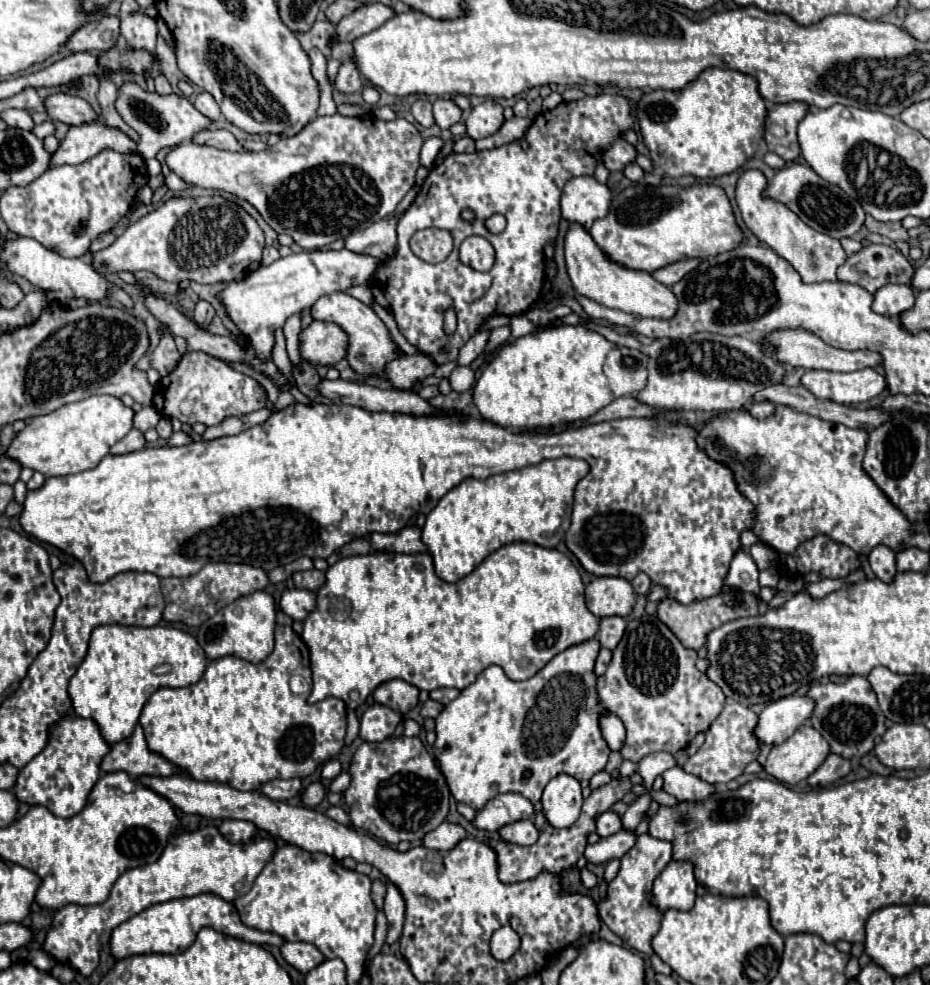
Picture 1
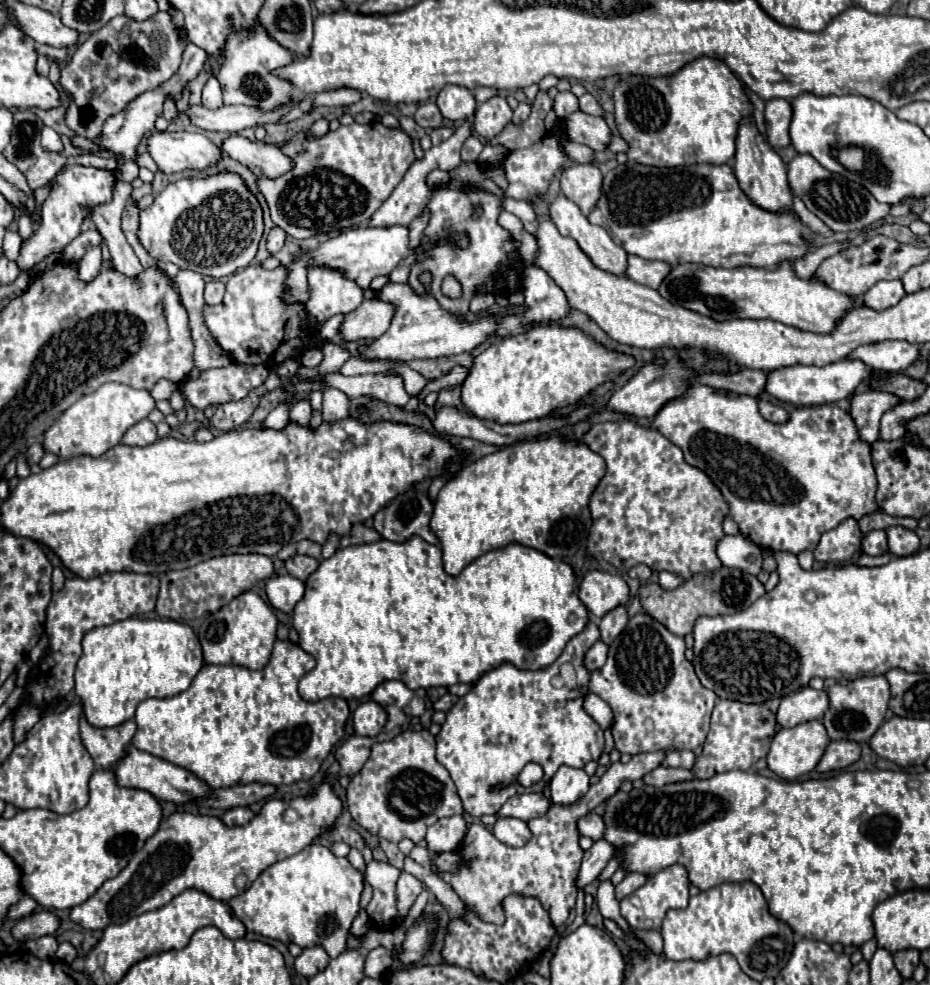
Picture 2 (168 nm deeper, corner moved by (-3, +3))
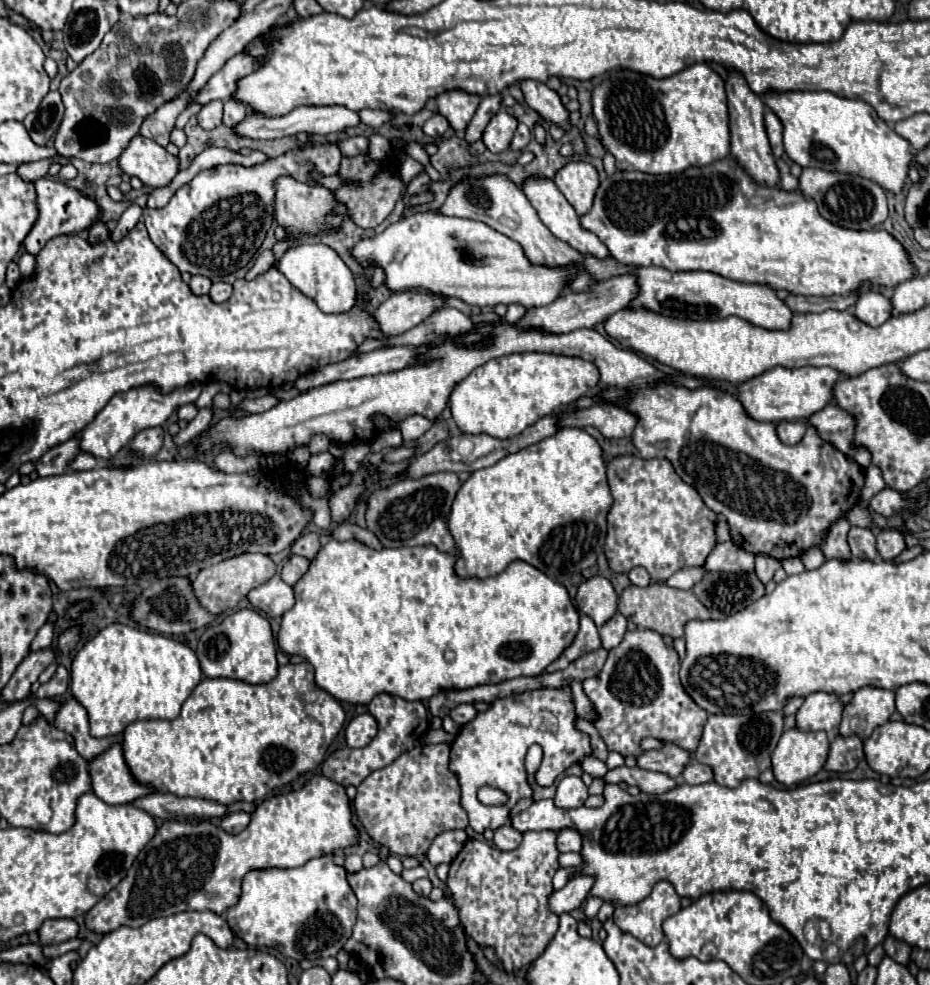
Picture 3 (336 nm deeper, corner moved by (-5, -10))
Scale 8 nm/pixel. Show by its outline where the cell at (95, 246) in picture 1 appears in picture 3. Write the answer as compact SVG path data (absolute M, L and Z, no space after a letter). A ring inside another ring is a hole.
M94 221L94 225L90 225L90 229L88 229L88 241L92 243L92 245L96 245L96 243L102 243L102 241L106 241L110 237L110 233L108 233L108 227L106 227L106 223L104 221Z

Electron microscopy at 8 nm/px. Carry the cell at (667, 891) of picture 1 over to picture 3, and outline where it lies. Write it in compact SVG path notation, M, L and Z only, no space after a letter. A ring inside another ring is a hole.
M668 881L656 883L654 891L638 905L616 905L614 923L620 931L654 947L664 939L662 921L680 911L680 897Z

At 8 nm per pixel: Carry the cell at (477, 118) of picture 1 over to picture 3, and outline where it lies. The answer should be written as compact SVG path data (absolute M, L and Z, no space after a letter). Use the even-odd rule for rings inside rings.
M498 111L498 113L490 119L488 127L484 129L484 137L482 137L484 145L486 145L492 153L502 153L504 149L510 147L510 141L512 141L512 135L514 135L514 131L516 131L516 125L518 125L516 117L512 117L512 115L506 113L506 111Z

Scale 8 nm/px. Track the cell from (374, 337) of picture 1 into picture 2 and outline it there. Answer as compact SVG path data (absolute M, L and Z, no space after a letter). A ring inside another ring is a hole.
M310 270L310 300L306 302L308 322L323 324L336 314L348 314L360 308L364 292L352 280L336 270Z

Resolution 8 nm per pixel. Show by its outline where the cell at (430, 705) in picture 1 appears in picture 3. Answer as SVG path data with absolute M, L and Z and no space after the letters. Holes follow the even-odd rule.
M458 705L458 707L454 707L452 711L450 711L450 717L458 723L458 725L466 725L466 723L470 723L474 717L478 715L478 711L476 711L476 707L474 705Z

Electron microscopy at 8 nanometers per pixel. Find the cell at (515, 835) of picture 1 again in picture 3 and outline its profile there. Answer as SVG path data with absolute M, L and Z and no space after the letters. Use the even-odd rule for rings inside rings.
M506 823L494 831L494 845L500 851L512 851L520 845L520 841L522 841L522 833L516 831L510 823Z

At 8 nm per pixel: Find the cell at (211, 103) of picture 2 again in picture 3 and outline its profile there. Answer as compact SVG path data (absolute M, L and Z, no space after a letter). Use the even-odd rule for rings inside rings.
M212 101L198 113L198 125L206 131L222 125L222 101Z

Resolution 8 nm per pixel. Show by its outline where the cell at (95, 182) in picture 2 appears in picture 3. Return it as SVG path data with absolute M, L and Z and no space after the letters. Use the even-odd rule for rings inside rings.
M22 253L22 255L20 255L20 259L18 259L18 267L20 267L20 273L22 273L24 279L30 277L30 275L34 273L34 265L36 265L34 255L30 255L30 253Z

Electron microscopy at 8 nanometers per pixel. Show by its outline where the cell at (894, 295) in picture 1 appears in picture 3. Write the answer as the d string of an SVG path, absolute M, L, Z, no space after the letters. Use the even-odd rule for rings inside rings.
M880 291L862 293L856 301L856 317L870 327L882 325L892 315L890 311L892 311L890 299Z

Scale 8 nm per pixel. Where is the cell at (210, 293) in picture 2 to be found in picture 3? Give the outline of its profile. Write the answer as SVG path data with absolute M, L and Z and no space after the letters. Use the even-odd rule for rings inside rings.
M218 281L218 283L214 283L212 289L210 289L210 299L212 299L214 303L224 303L230 295L232 295L232 285L230 285L230 283Z

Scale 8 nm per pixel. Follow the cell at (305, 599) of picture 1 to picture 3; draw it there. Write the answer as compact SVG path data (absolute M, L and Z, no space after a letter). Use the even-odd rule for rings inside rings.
M274 575L260 587L254 587L248 593L248 601L268 617L282 617L294 607L294 591L280 579L280 575Z

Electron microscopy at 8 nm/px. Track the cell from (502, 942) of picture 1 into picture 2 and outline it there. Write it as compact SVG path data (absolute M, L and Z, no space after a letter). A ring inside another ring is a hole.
M650 752L650 754L636 754L628 764L614 762L598 784L590 786L590 790L572 806L550 806L548 812L540 818L532 818L528 822L528 828L532 832L532 838L528 844L520 848L506 846L496 840L496 836L486 830L482 824L472 824L466 832L464 842L460 844L460 852L466 858L474 858L474 862L466 868L462 868L456 874L440 874L444 882L448 882L454 892L460 896L462 902L470 904L472 910L482 920L496 925L504 924L506 918L502 906L502 898L520 892L528 896L536 896L544 908L550 912L552 924L562 926L570 910L576 902L576 872L580 870L584 850L580 848L580 832L576 828L576 820L580 816L586 816L596 806L606 802L610 796L614 796L624 780L638 780L644 778L648 772L652 772L656 766L660 766L666 752Z

